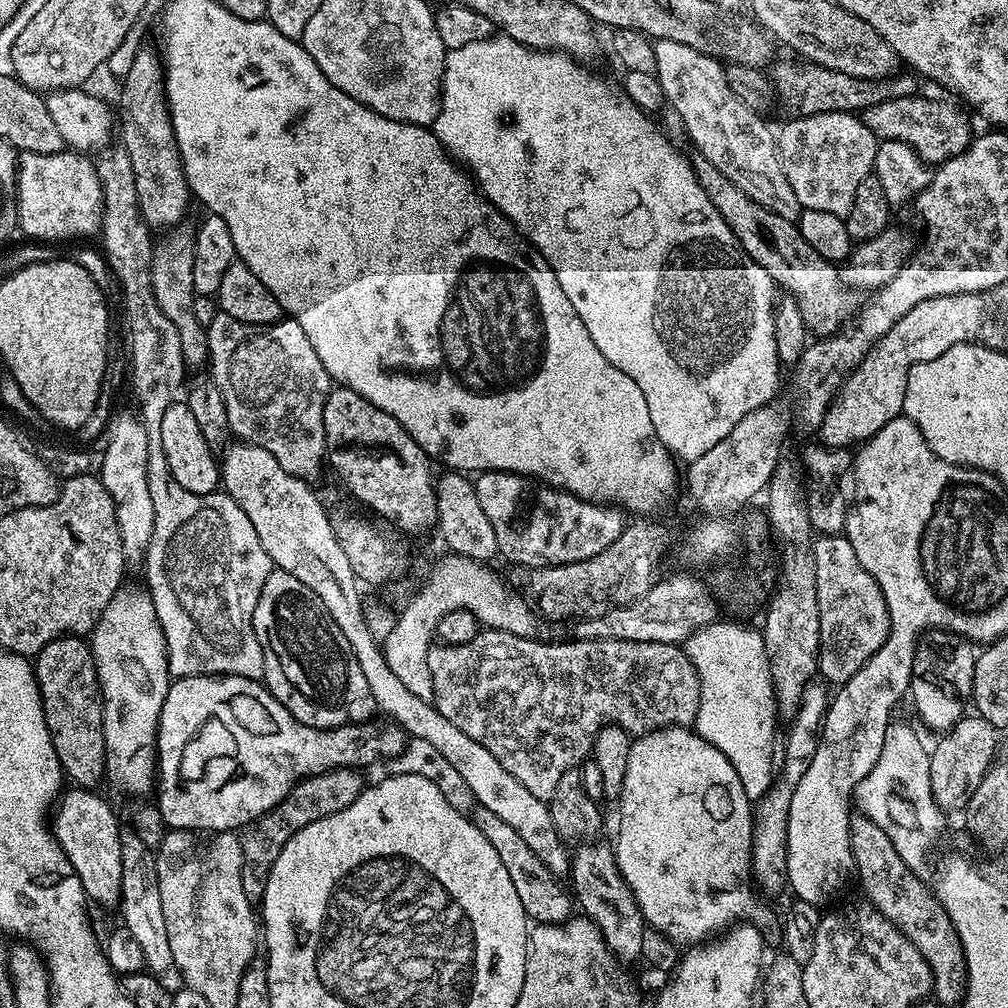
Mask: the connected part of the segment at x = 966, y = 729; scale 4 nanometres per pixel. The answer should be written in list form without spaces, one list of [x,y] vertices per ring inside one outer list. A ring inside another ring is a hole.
[[[968,714],[943,733],[937,739],[940,741],[936,745],[931,745],[931,790],[934,794],[934,802],[945,813],[951,814],[959,808],[960,811],[967,809],[974,790],[982,786],[982,778],[997,759],[996,736],[998,736],[998,730],[989,720],[982,718],[979,714]]]

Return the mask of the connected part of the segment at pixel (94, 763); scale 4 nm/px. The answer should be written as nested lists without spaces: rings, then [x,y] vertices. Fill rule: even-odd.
[[[71,634],[59,636],[58,639],[51,640],[41,652],[36,653],[34,667],[46,726],[50,730],[51,741],[54,742],[55,753],[58,754],[65,775],[77,787],[95,789],[96,784],[100,780],[103,781],[107,768],[105,766],[104,696],[100,692],[100,679],[89,641]]]

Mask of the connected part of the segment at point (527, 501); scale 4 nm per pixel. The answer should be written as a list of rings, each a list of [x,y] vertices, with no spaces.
[[[481,472],[475,477],[474,483],[478,502],[482,502],[482,511],[494,525],[494,534],[498,537],[500,547],[499,555],[521,564],[524,570],[553,568],[594,558],[594,554],[602,554],[602,550],[617,541],[626,527],[625,513],[619,507],[605,503],[595,504],[592,500],[583,500],[561,488],[550,488],[535,479],[515,476],[513,472]]]

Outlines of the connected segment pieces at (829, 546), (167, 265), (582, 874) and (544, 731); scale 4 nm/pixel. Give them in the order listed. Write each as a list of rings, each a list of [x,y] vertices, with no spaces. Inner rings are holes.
[[[843,534],[817,535],[812,541],[814,574],[817,576],[817,600],[819,621],[821,623],[821,642],[819,655],[819,675],[824,675],[825,681],[830,680],[834,686],[839,686],[854,678],[862,666],[886,642],[892,629],[890,614],[886,610],[886,598],[882,598],[882,590],[878,582],[858,562],[858,554],[854,554],[854,546],[850,546],[848,537]]]
[[[177,227],[169,231],[164,241],[155,245],[152,254],[152,289],[166,318],[174,322],[178,330],[178,342],[182,346],[182,358],[189,369],[205,367],[208,358],[208,334],[206,329],[194,318],[194,290],[193,273],[195,262],[195,238],[193,229]]]
[[[600,844],[597,848],[584,846],[571,861],[570,879],[574,900],[584,907],[583,915],[600,927],[604,941],[621,961],[641,959],[642,936],[646,927],[644,915],[618,868],[616,853],[611,847]]]
[[[480,630],[472,641],[462,645],[441,643],[428,651],[430,674],[432,675],[432,695],[435,708],[440,711],[442,718],[454,722],[458,730],[486,746],[498,762],[502,764],[527,790],[542,801],[551,801],[554,790],[558,790],[558,782],[562,774],[570,769],[583,765],[593,755],[595,738],[598,733],[609,724],[617,724],[633,737],[642,736],[646,732],[656,732],[660,728],[673,726],[695,725],[698,706],[700,705],[700,677],[693,670],[691,662],[683,647],[677,646],[673,652],[660,652],[662,642],[632,642],[628,639],[604,638],[606,640],[592,640],[593,638],[577,638],[573,644],[543,644],[540,638],[530,636],[515,636],[509,632],[495,630]]]

